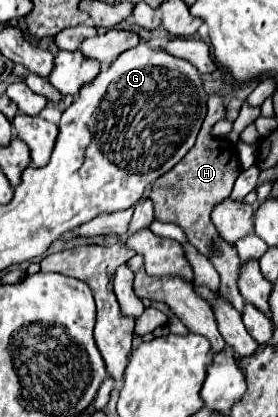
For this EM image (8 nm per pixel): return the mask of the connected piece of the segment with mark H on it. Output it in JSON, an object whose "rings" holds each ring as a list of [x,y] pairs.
{"rings":[[[210,95],[206,107],[208,107],[208,113],[206,113],[202,129],[196,137],[194,149],[186,157],[182,157],[182,161],[178,165],[174,165],[174,169],[170,169],[170,173],[164,173],[162,177],[158,177],[158,181],[154,181],[150,199],[154,201],[154,217],[162,223],[180,225],[184,229],[188,241],[202,255],[206,255],[210,259],[214,269],[220,273],[220,291],[218,293],[222,297],[226,297],[226,301],[230,301],[230,305],[234,305],[234,309],[238,309],[242,313],[246,303],[238,291],[238,273],[240,273],[238,251],[234,245],[226,245],[226,241],[218,235],[218,231],[214,229],[214,225],[210,221],[210,213],[212,213],[214,205],[218,205],[220,201],[224,201],[230,195],[232,185],[240,173],[240,163],[238,163],[238,155],[236,155],[236,145],[228,143],[226,139],[210,137],[212,125],[224,117],[222,99],[218,95]]]}

